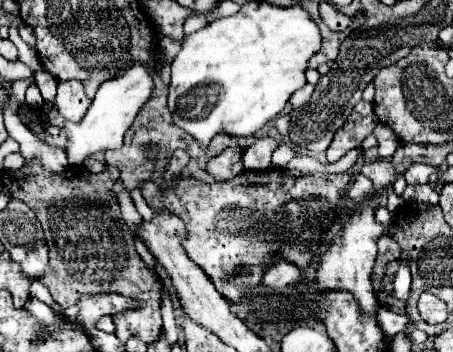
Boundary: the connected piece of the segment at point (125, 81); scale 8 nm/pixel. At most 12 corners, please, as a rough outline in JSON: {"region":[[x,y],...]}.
{"region":[[146,67],[100,85],[82,121],[66,121],[70,165],[122,147],[152,93]]}

